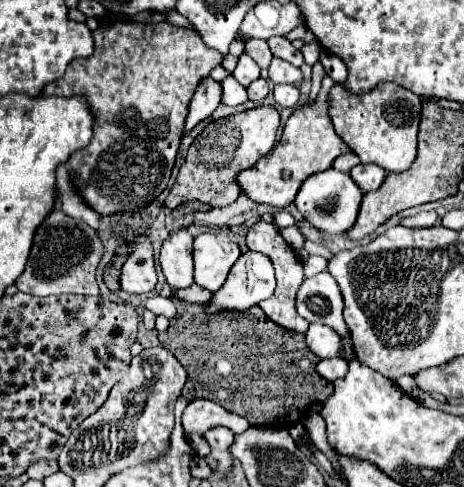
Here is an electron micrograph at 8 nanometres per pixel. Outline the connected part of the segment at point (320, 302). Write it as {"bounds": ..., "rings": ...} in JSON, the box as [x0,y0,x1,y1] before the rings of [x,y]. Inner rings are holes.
{"bounds":[297,271,349,337],"rings":[[[321,271],[303,281],[297,291],[297,313],[309,323],[325,323],[341,337],[349,335],[343,319],[343,297],[337,281]]]}

